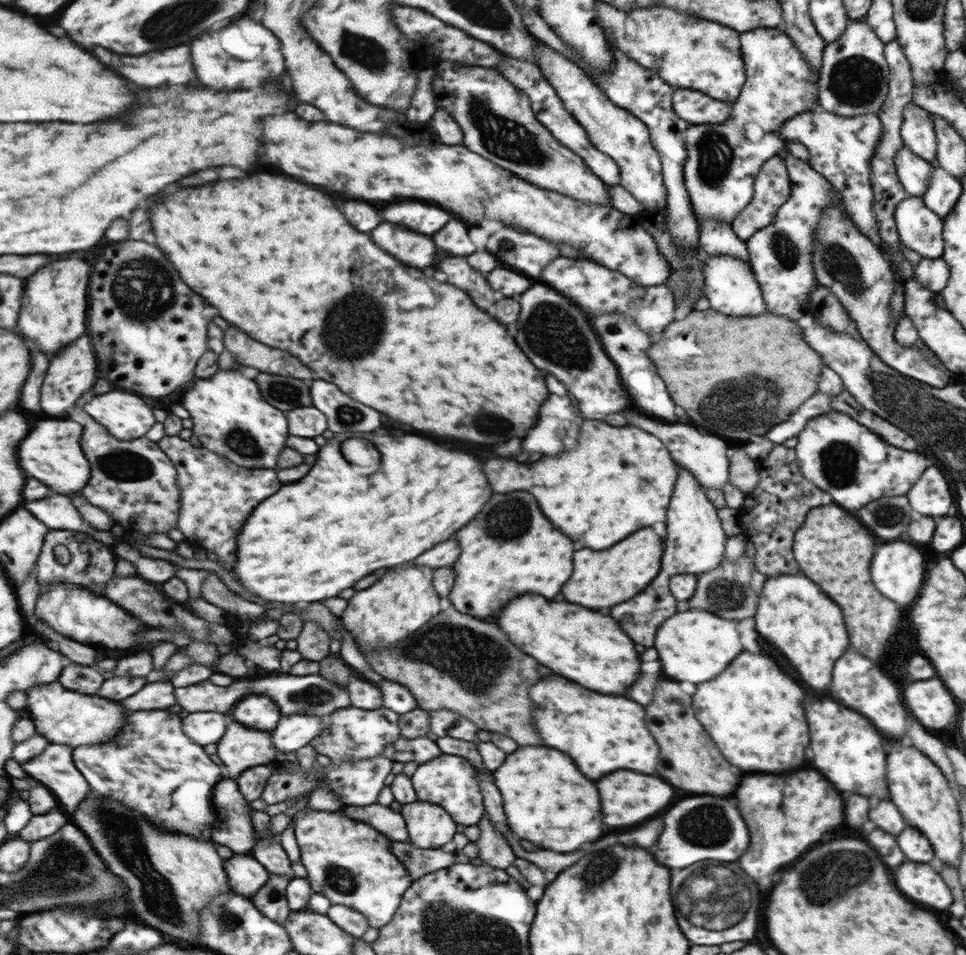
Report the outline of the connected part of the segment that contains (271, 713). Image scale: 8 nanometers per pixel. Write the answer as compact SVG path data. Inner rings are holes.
M251 694L238 701L233 718L246 728L271 732L277 729L282 718L280 711L269 696Z

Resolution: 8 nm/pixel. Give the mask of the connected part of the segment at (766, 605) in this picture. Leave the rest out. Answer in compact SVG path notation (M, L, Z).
M805 576L766 577L759 592L758 612L753 618L757 634L769 640L773 646L777 646L783 652L783 656L797 670L797 674L807 686L815 690L823 690L831 684L833 664L847 650L847 632L845 632L841 610L837 608L837 604L833 604L823 592L819 592L819 588L811 580L807 580Z

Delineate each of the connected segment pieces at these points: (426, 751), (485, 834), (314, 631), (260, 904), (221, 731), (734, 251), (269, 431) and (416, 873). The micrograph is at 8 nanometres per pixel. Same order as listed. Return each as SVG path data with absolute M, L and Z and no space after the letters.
M427 737L401 738L399 742L392 742L392 746L395 753L394 762L417 762L419 765L441 753L435 741Z
M483 814L483 818L479 820L477 827L479 827L479 836L477 836L477 839L475 839L473 843L478 849L477 857L482 860L483 864L501 870L505 870L507 866L511 866L515 860L513 851L508 844L505 844L505 840L501 840L501 838L495 834L495 826L491 826L491 822L489 822L489 818L485 818L485 814Z
M307 621L296 640L296 651L308 661L321 662L330 654L331 639L329 631L325 631L321 623Z
M269 874L269 882L253 896L252 901L267 918L285 924L291 916L291 908L287 900L287 887L291 880L287 876Z
M195 712L189 714L183 724L187 726L187 734L191 734L191 740L201 746L213 744L223 739L227 733L225 715L221 712Z
M701 220L698 234L698 248L703 256L731 256L741 262L749 260L746 242L734 234L734 229L727 222Z
M235 369L219 370L211 378L198 378L192 388L177 397L177 401L187 407L193 420L192 433L201 446L231 459L239 466L275 468L279 464L281 450L287 446L289 422L283 410L263 400L257 384Z
M393 841L391 854L410 872L412 882L423 875L447 868L455 862L454 853L445 852L441 848L417 848L410 842L405 844Z

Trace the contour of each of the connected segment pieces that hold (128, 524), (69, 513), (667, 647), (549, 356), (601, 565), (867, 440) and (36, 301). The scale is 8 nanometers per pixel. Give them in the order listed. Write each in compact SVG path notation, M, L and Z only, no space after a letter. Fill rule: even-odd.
M75 405L75 408L71 410L71 416L75 416L73 412L78 412L83 418L87 418L82 446L87 458L90 459L92 475L82 494L91 501L91 504L106 510L117 523L125 526L126 531L167 534L169 530L177 528L179 509L182 508L183 500L183 492L179 490L179 472L175 468L175 463L165 454L160 444L152 442L146 437L123 441L115 438L106 426L95 422L84 408L81 409Z
M51 496L43 500L29 502L27 509L31 510L31 514L35 514L51 529L86 533L93 530L93 526L83 520L79 508L73 504L71 497Z
M686 608L687 612L675 614L659 626L659 634L655 634L655 650L659 654L659 662L663 664L663 672L675 682L691 682L701 684L725 670L729 660L733 660L743 648L739 646L737 619L717 618L718 615L699 608Z
M545 284L531 286L531 290L527 290L527 294L523 294L523 298L519 298L519 306L521 306L521 312L517 318L515 342L519 342L519 346L523 346L523 350L527 350L527 358L531 358L531 362L535 362L535 366L539 366L539 370L545 370L551 376L555 376L565 386L565 390L573 398L579 400L581 416L589 418L589 420L603 420L607 414L623 411L627 404L627 394L621 390L615 366L611 364L611 358L605 356L606 352L601 350L599 340L595 336L596 332L593 332L591 326L587 324L587 318L583 322L584 312L581 312L576 304L571 304L571 299L560 295L558 291Z
M651 528L637 530L631 538L623 538L619 546L611 546L611 550L577 550L575 552L575 578L563 586L563 598L567 602L575 602L579 606L587 606L593 610L611 608L619 602L625 602L639 594L659 572L658 533Z
M833 410L813 417L805 423L805 427L796 436L797 443L792 448L795 455L795 462L799 467L799 472L809 482L812 482L822 492L831 494L833 502L847 508L847 510L857 510L861 506L865 506L871 500L877 500L881 496L901 496L911 485L921 477L921 472L931 466L931 462L917 454L917 452L907 452L907 450L899 450L895 446L885 444L883 438L875 434L874 431L867 430L856 419L847 414L841 414Z
M71 258L57 260L51 266L45 266L27 280L27 296L23 298L23 310L19 320L19 330L25 338L33 340L41 352L49 358L66 349L67 345L88 335L89 320L89 264Z

